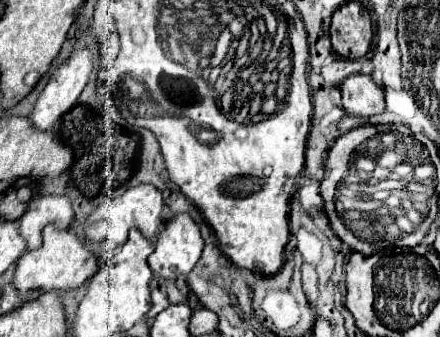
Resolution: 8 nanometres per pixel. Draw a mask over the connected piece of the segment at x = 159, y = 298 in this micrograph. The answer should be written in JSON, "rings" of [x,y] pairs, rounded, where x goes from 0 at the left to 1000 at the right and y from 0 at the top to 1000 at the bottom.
{"rings":[[[361,852],[357,858],[348,858],[343,864],[343,917],[339,917],[339,929],[334,929],[334,941],[357,941],[375,911],[384,905],[384,887],[380,887],[380,875],[375,869],[366,869],[361,864]]]}

